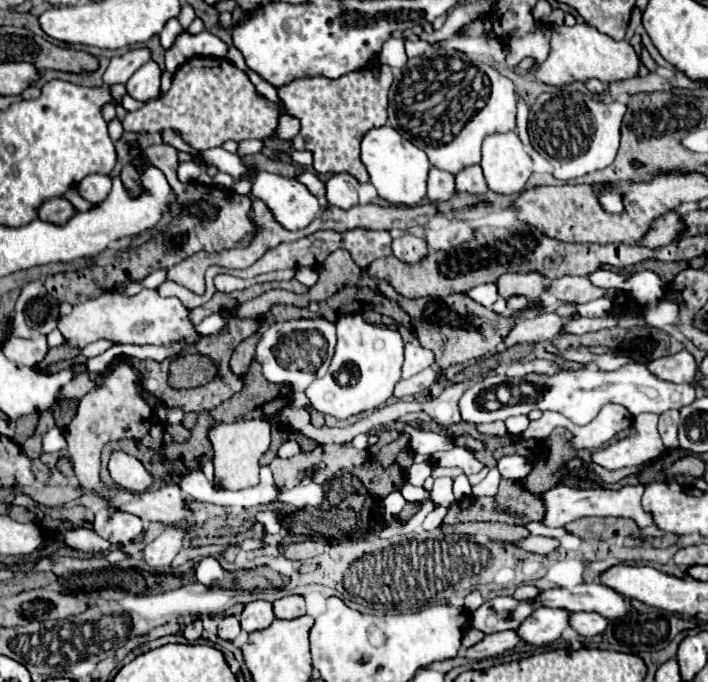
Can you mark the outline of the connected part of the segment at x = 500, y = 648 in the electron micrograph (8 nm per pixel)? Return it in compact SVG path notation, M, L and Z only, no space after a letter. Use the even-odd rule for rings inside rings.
M516 630L488 634L480 644L476 644L472 648L466 648L466 658L474 658L474 660L494 658L494 656L506 652L506 650L512 650L520 642L522 642L522 638L518 636Z

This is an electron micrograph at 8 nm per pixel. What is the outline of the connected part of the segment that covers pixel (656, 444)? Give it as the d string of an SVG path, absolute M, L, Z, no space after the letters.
M654 413L634 417L633 421L640 421L640 432L592 452L592 462L606 470L653 462L665 451L662 438L658 434L658 420L659 416Z

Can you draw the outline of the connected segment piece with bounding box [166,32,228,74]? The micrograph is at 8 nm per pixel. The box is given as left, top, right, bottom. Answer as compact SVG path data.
M182 32L176 38L174 46L166 50L166 70L174 74L178 66L182 66L188 58L194 56L224 58L226 52L228 52L228 44L210 32L200 32L198 36L190 36L188 32Z

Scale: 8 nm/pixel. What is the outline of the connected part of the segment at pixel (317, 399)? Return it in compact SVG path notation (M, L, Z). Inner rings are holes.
M346 314L344 318L338 318L336 336L338 336L338 342L334 348L330 368L326 376L322 376L320 380L314 380L306 388L306 396L310 398L310 404L314 410L346 420L354 414L376 410L392 396L392 390L400 380L400 370L404 362L404 342L400 332L376 328L368 324L360 314ZM342 368L350 370L348 386L340 386L336 380L336 374Z

